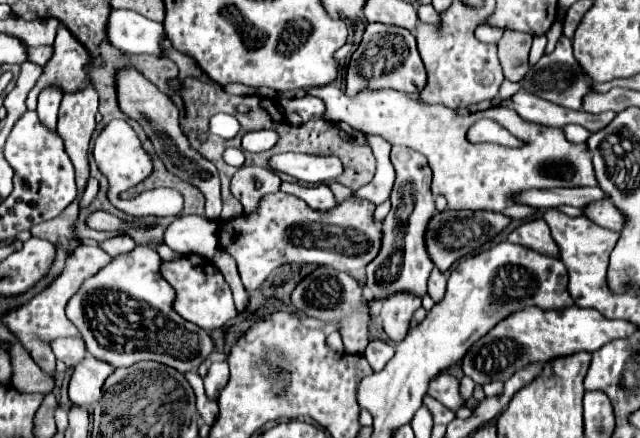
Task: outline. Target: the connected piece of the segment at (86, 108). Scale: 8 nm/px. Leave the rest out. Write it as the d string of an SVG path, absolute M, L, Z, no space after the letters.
M89 86L83 88L81 92L67 92L61 100L57 132L65 140L65 150L73 166L77 168L79 196L89 180L87 150L91 134L97 126L95 114L97 114L97 92L91 90Z

